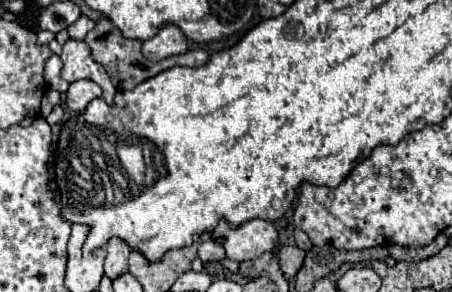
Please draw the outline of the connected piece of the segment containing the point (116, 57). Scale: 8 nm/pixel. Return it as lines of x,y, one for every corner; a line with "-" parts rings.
101,19
97,21
95,29
85,37
85,43
91,47
93,51
93,59
105,67
105,71
109,73
113,85
119,89
119,91
127,91
127,89
133,89
137,83
149,79
149,77
155,77
157,73
165,71
165,69
171,69
175,65
185,65
185,67
201,67
207,59
209,59
209,53
203,51
203,49
191,49
187,53
181,53
181,55
173,55
173,57
167,57
163,61
149,61
143,57
141,53
141,41
139,39
127,39
123,37
123,33
109,21
109,19

